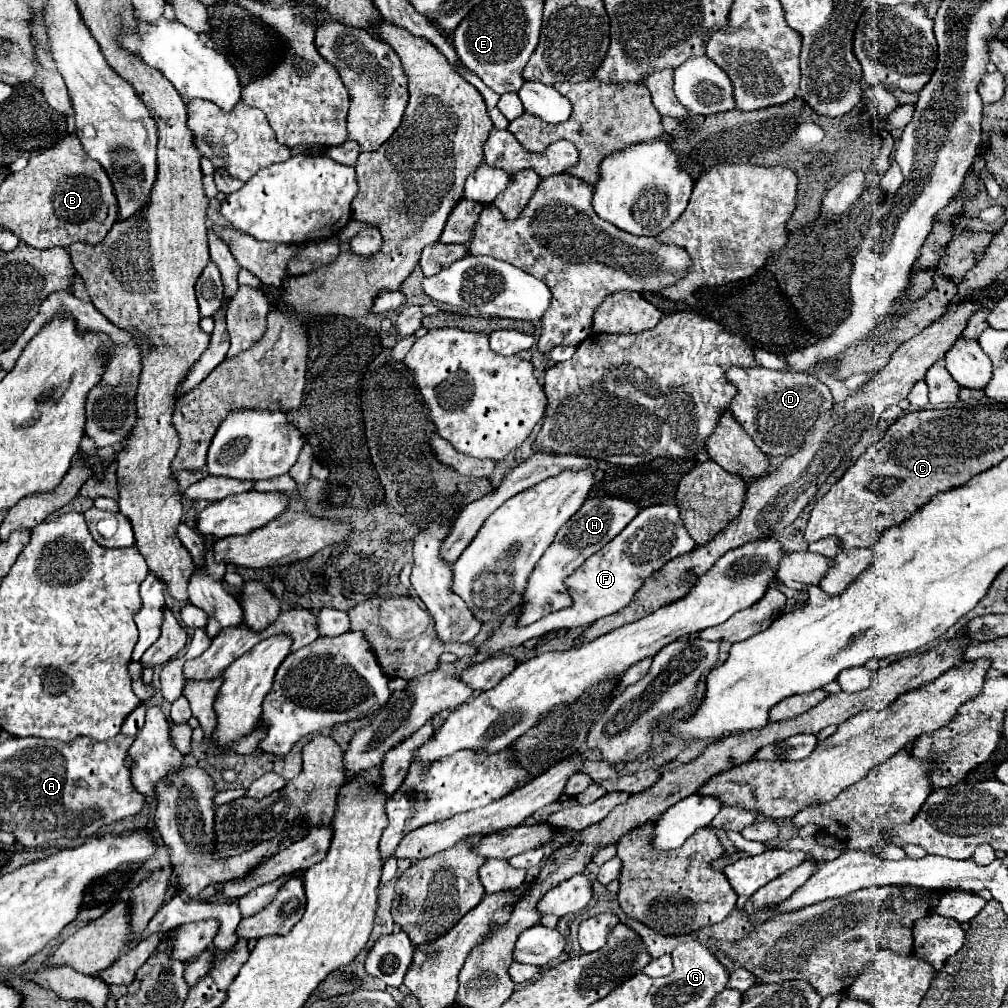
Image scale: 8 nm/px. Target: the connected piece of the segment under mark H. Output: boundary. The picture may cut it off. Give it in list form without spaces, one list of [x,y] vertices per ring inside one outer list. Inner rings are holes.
[[[610,496],[586,500],[584,506],[574,514],[574,518],[570,518],[570,522],[566,522],[566,526],[562,526],[562,530],[558,530],[558,534],[556,534],[554,542],[548,546],[546,554],[538,560],[538,566],[534,566],[530,580],[526,584],[526,590],[522,592],[522,602],[520,602],[516,624],[528,626],[554,610],[570,606],[572,598],[568,594],[564,580],[570,574],[574,574],[574,570],[578,570],[586,558],[596,554],[598,550],[602,550],[616,534],[620,534],[620,530],[624,530],[636,514],[638,514],[638,506],[634,506],[628,500],[610,498]]]

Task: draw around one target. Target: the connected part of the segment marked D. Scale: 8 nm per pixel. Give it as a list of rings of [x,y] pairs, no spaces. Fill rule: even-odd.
[[[730,368],[728,380],[738,388],[730,410],[744,432],[768,456],[796,454],[804,442],[806,430],[814,426],[820,414],[832,410],[832,394],[824,382],[810,374],[774,372],[768,368]]]

